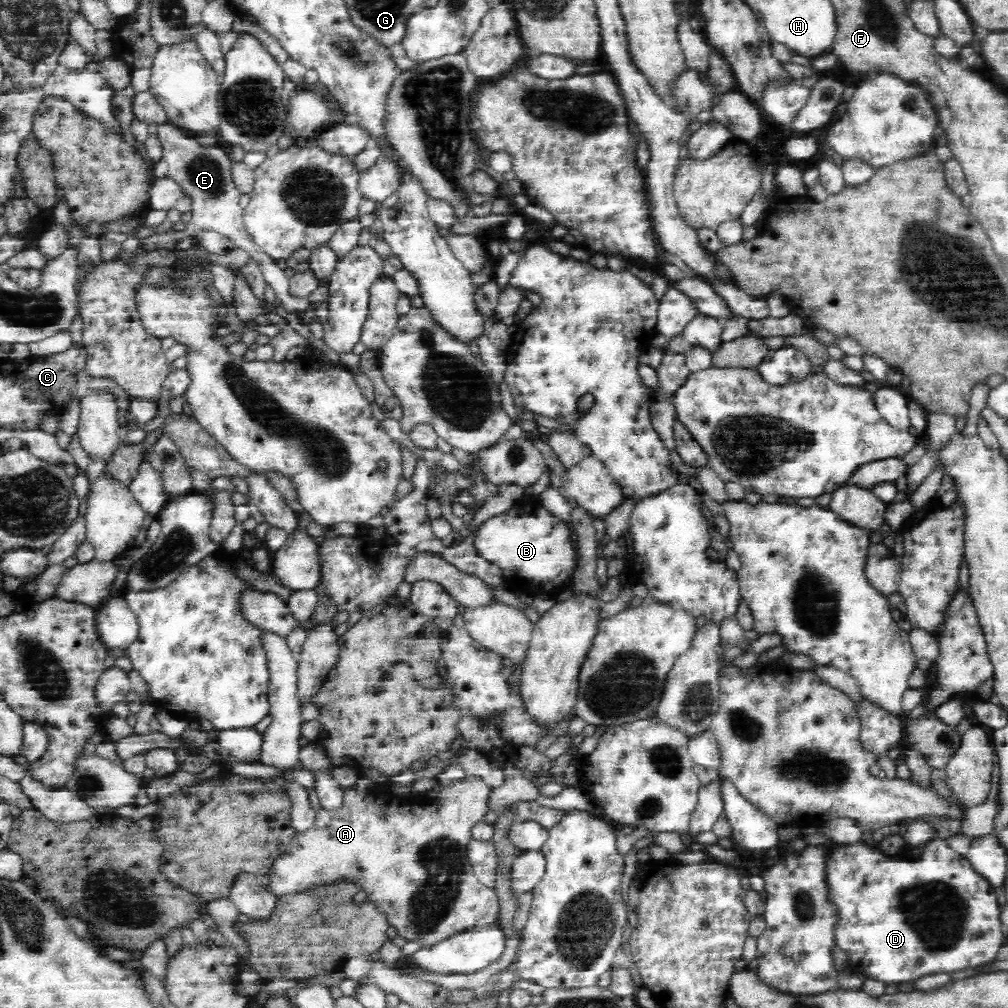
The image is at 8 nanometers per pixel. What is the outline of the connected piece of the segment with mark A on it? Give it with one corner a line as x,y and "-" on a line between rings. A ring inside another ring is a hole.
467,775
464,780
440,787
440,794
428,802
414,802
414,798
410,798
410,808
406,798
395,798
382,788
375,787
364,794
354,790
354,787
346,788
338,810
316,810
312,828
296,833
288,848
276,857
269,873
268,889
279,897
304,892
310,887
337,883
356,885
386,915
389,926
398,931
397,936
407,942
418,942
420,948
432,948
461,931
493,925
499,919
500,912
497,894
474,877
467,855
468,843
473,839
472,826
484,820
490,810
492,788
475,775

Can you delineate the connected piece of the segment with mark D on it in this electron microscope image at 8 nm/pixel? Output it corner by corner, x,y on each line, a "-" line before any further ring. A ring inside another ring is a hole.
944,838
934,840
926,845
924,851
918,858
912,858
908,854
896,854
896,856
884,856
882,850
874,852
870,850
870,845
864,842
831,846
830,854
825,860
824,866
825,902
835,906
835,923
833,924
833,935
835,945
844,950
848,956
848,969
851,972
859,973
868,979
877,980
888,984
904,984
904,982
914,982
920,980
922,976
930,974
964,972
965,969
974,968
989,963
1002,944
1006,941
1001,933
1001,922
999,919
1000,909
997,903
997,895
994,889
984,881
971,867
968,859
956,854
947,844

